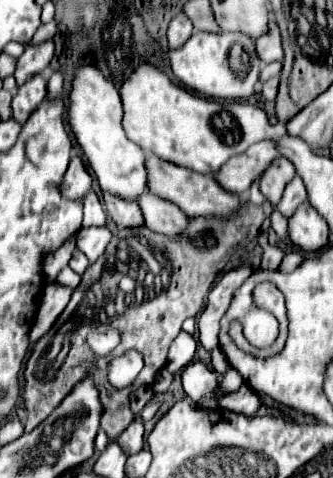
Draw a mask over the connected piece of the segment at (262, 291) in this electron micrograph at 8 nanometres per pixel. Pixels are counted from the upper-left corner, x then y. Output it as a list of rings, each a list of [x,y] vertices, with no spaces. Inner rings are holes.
[[[267,283],[267,285],[255,287],[253,297],[255,297],[255,303],[257,303],[261,309],[265,309],[265,311],[269,311],[269,313],[275,315],[275,319],[279,321],[279,335],[277,335],[275,343],[273,343],[269,349],[257,349],[257,347],[253,347],[249,341],[245,341],[245,343],[247,343],[247,345],[245,345],[245,351],[251,353],[251,355],[255,355],[255,357],[269,357],[269,355],[279,353],[279,351],[283,349],[283,345],[285,345],[285,339],[287,339],[287,315],[285,315],[283,295],[281,295],[273,285]]]

